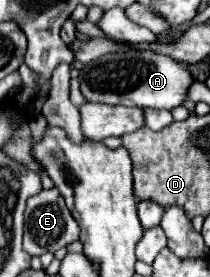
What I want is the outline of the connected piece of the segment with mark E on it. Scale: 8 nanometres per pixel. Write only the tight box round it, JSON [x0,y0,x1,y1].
[24,187,80,255]

